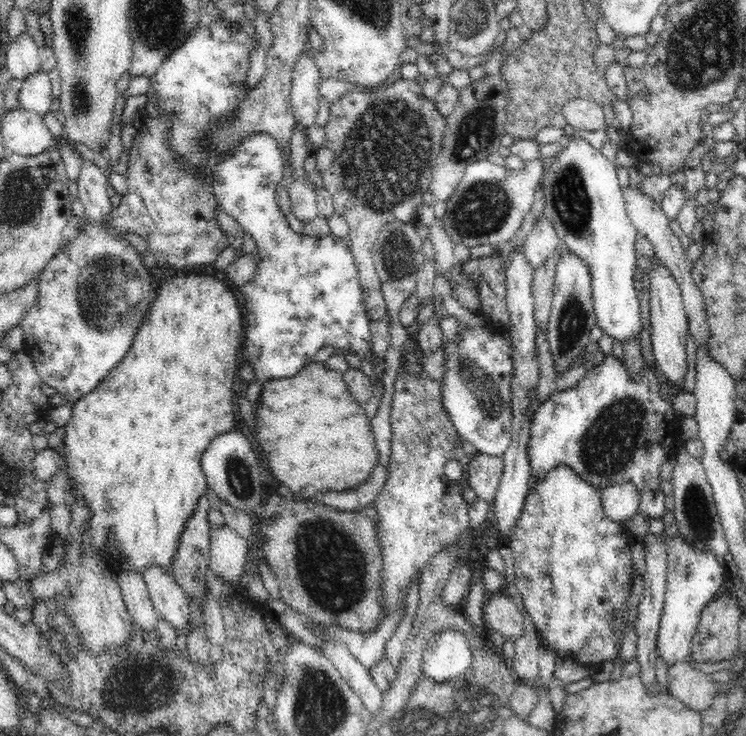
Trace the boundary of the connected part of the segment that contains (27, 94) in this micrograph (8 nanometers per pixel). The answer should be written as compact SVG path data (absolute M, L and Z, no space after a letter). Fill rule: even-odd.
M38 71L23 80L18 94L19 107L44 116L52 111L50 104L57 95L56 78L44 71Z

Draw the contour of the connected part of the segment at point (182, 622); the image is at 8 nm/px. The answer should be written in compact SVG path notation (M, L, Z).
M150 566L142 573L150 598L158 616L169 622L175 628L176 634L188 634L190 630L190 608L188 595L161 566Z

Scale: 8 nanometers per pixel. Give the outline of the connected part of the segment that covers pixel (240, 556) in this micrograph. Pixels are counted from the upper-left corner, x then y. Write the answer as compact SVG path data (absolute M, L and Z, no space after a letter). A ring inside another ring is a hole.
M220 526L210 530L211 559L209 568L217 577L240 589L240 578L249 552L248 543L232 528Z

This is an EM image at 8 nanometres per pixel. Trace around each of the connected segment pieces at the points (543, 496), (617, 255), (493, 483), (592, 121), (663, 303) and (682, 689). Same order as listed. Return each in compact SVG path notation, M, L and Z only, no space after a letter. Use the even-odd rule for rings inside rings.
M559 465L540 482L534 482L508 543L515 559L514 583L525 610L531 616L542 644L552 646L555 656L571 656L580 665L596 665L616 657L618 637L614 632L623 633L624 615L613 616L613 613L624 610L631 594L632 580L636 578L630 549L634 542L623 521L605 516L601 491L582 480L568 465Z
M574 136L568 146L561 150L550 164L548 170L543 170L541 193L544 195L546 210L544 217L556 229L561 244L567 251L580 257L588 267L591 276L591 298L595 312L596 325L603 334L608 335L614 342L623 345L638 337L643 330L640 315L639 288L634 284L634 274L637 269L636 240L638 233L628 219L624 207L624 192L618 181L618 166L608 161L600 150L596 150L581 136Z
M474 454L469 458L468 484L478 498L492 502L503 476L503 457Z
M583 98L568 100L563 108L563 115L567 124L581 130L597 131L606 129L609 116L604 114L604 107Z
M653 255L653 270L647 274L650 286L647 289L650 294L650 323L652 326L652 346L655 356L655 368L663 374L667 384L683 386L684 378L688 370L686 363L686 336L689 334L689 321L686 316L686 309L682 302L681 288L672 276L670 271L662 265L662 261Z
M687 660L668 667L668 677L669 692L678 701L698 713L704 714L710 709L717 696L717 688L710 675L692 668Z

